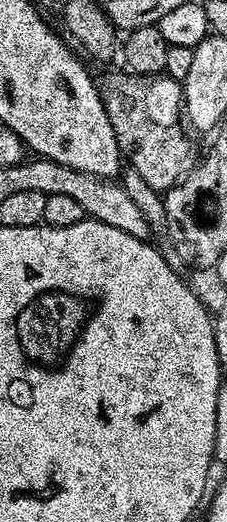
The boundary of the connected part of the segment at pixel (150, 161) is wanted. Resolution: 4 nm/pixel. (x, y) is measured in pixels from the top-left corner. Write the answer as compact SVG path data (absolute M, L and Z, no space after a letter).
M123 73L110 77L102 86L103 104L116 134L118 150L148 186L164 194L198 162L196 148L184 132L181 81Z

